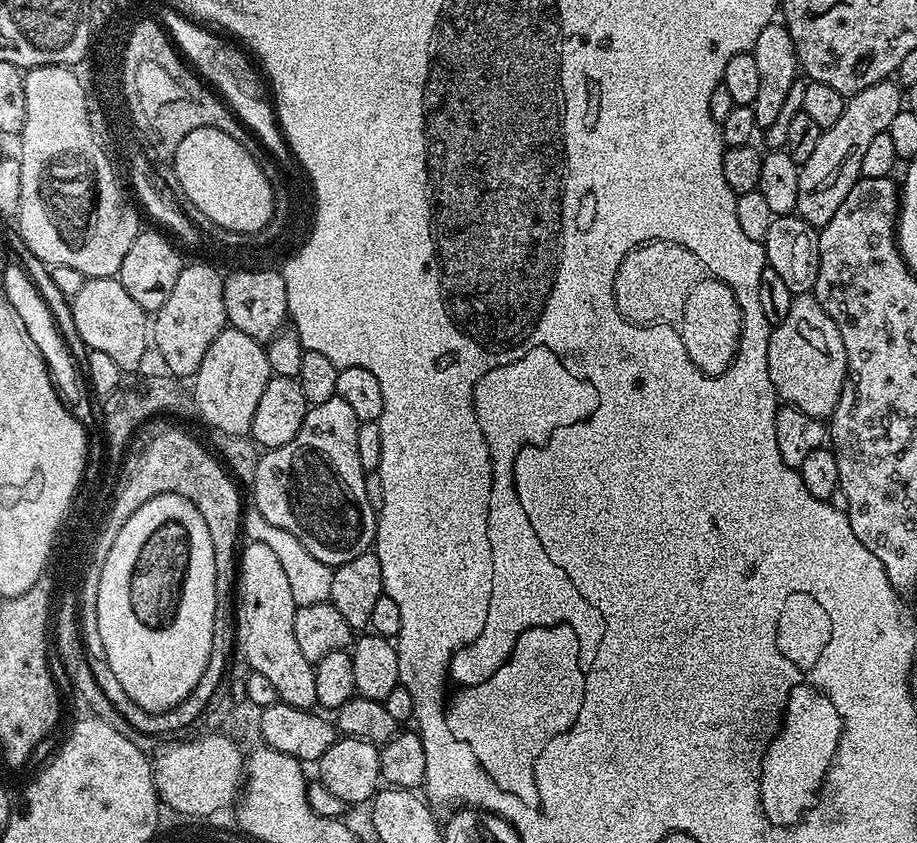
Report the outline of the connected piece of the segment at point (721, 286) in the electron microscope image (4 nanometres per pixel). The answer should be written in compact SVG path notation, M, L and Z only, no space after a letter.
M722 278L711 279L696 280L694 290L690 290L690 295L686 297L686 306L679 310L678 331L684 355L690 358L690 362L694 362L694 366L698 366L705 376L721 376L736 359L736 349L740 347L742 314L732 286Z

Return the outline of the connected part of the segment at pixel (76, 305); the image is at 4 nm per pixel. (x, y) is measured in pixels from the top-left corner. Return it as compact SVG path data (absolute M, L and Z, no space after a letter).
M98 276L85 279L82 290L71 297L74 324L78 334L88 350L101 352L118 362L121 373L132 372L150 352L150 316L130 294L119 279L110 276Z

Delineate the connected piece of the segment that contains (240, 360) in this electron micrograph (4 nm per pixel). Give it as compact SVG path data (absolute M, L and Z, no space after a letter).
M231 326L225 327L218 338L210 342L210 350L206 350L206 358L202 358L202 366L198 366L191 381L190 395L195 411L200 411L201 418L217 434L251 433L254 410L258 410L262 390L266 390L266 382L274 376L265 349L261 341Z

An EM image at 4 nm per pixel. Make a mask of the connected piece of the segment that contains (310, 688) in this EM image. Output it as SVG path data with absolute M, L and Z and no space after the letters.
M262 542L245 543L238 556L238 603L235 605L238 635L245 639L243 650L253 672L263 674L274 685L277 697L292 707L311 709L316 704L313 661L298 650L294 614L298 605L290 594L290 581L278 558Z

